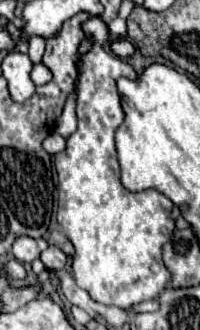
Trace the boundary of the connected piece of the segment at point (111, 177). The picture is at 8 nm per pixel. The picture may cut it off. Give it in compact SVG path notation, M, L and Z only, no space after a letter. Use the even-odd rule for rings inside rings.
M88 18L82 24L86 38L92 48L82 56L82 66L76 84L76 114L78 114L78 130L66 140L64 152L54 156L54 166L58 174L58 224L62 232L70 238L76 248L74 256L74 280L80 288L84 288L92 300L108 306L128 308L132 304L152 300L164 290L170 282L172 274L166 270L162 262L162 246L170 240L174 232L174 218L170 216L174 204L168 196L158 190L142 190L130 192L120 184L120 168L114 148L114 132L124 122L124 110L120 104L120 94L116 88L116 80L120 76L136 80L138 72L122 58L118 58L110 50L110 32L102 18Z

